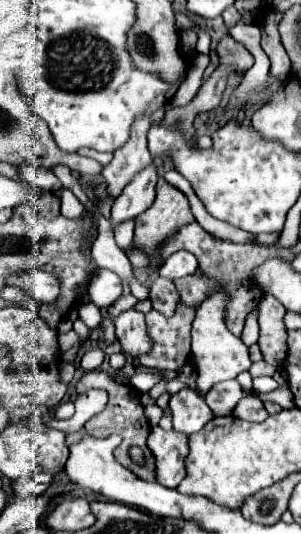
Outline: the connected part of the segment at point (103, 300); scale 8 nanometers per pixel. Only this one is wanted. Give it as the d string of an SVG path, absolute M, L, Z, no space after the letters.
M99 269L97 275L93 275L89 283L89 293L91 293L91 301L97 307L109 307L113 301L121 297L123 285L121 285L121 279L113 271Z

